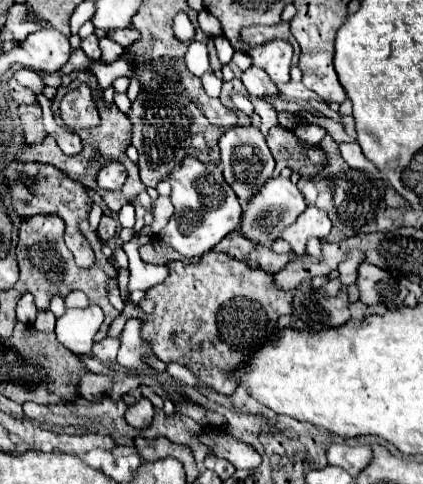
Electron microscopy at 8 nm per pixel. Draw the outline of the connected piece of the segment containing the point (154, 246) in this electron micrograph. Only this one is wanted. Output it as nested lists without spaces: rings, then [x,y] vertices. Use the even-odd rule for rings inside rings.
[[[153,235],[147,245],[139,247],[139,255],[145,263],[153,263],[153,265],[165,265],[169,261],[185,261],[185,257],[181,253],[173,251],[173,247],[163,243],[161,237],[157,237],[157,235]]]

